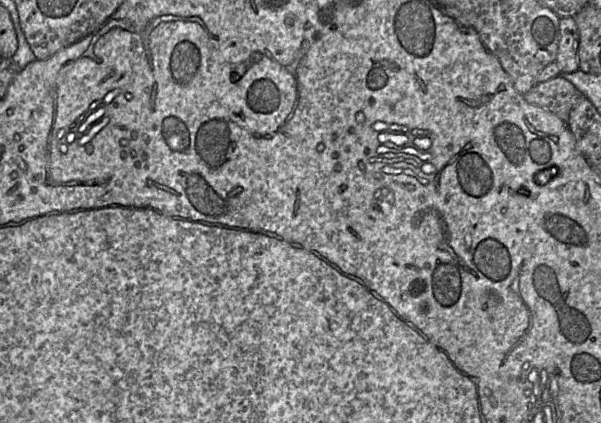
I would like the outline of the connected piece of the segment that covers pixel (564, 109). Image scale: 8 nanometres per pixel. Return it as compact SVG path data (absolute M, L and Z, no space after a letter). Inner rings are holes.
M556 76L535 84L524 94L524 97L529 103L550 111L567 123L570 112L578 102L580 95L583 94L571 82L562 76Z

